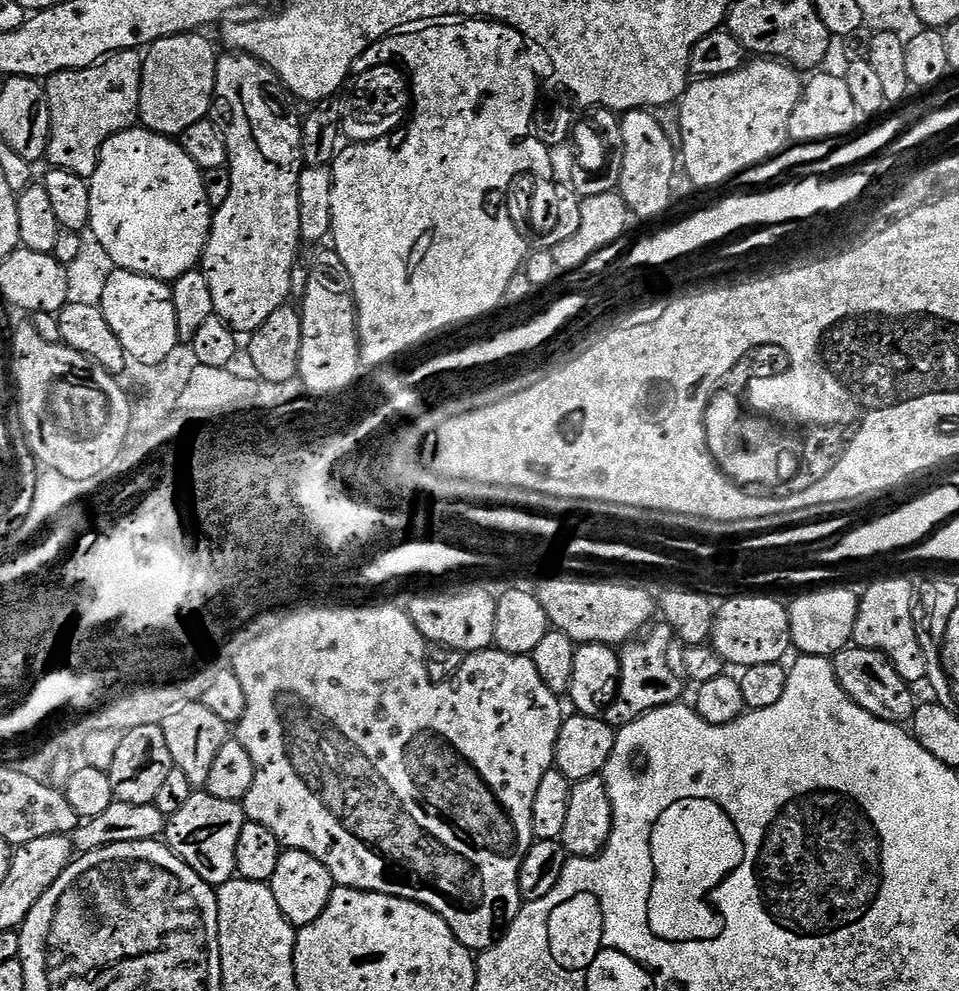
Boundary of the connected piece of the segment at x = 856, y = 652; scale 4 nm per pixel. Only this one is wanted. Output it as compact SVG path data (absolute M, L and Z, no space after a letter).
M849 646L841 648L830 661L842 690L858 706L862 706L862 710L874 714L874 718L879 720L900 724L907 721L914 711L912 692L904 685L899 670L888 660L891 659L875 648Z

